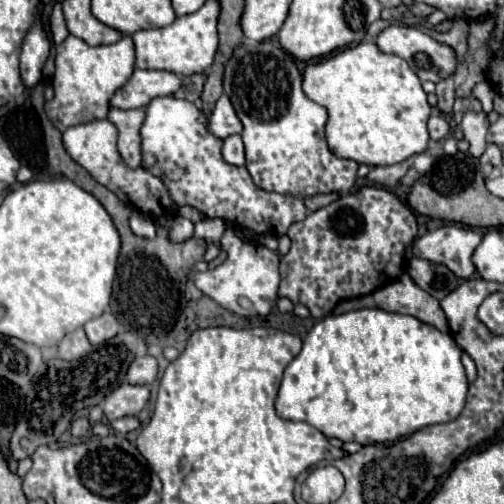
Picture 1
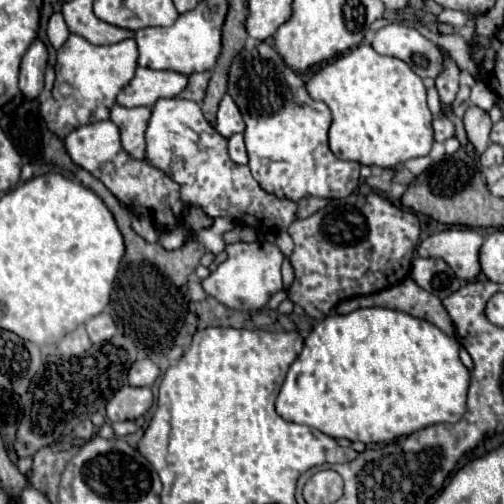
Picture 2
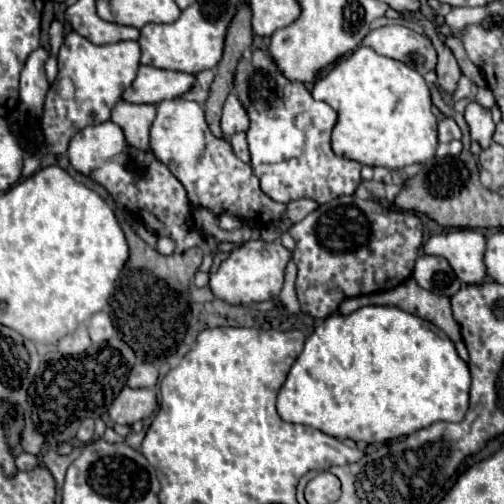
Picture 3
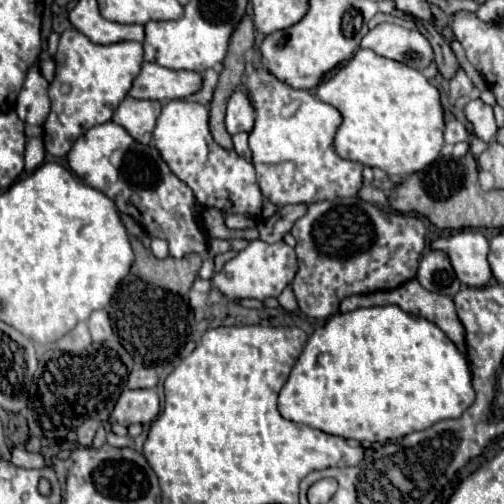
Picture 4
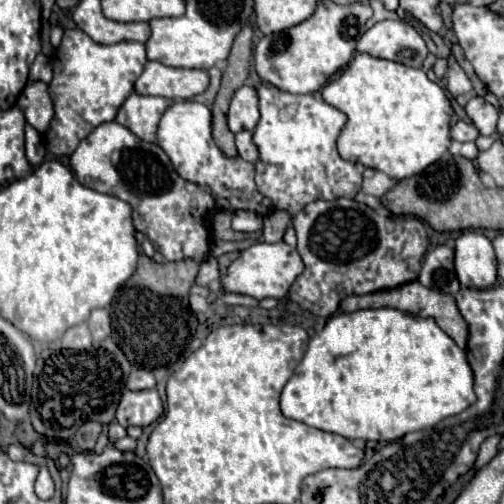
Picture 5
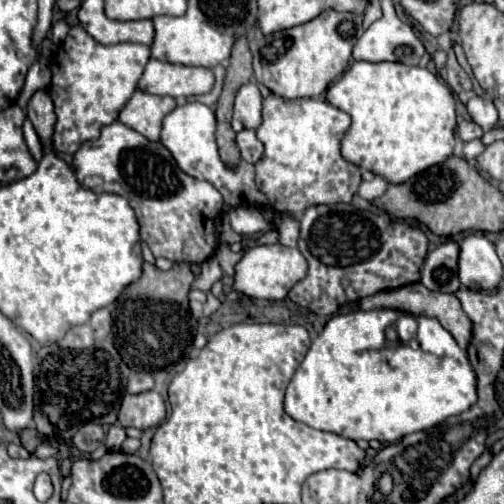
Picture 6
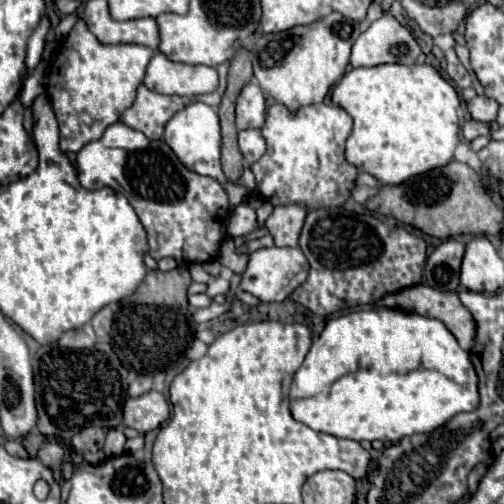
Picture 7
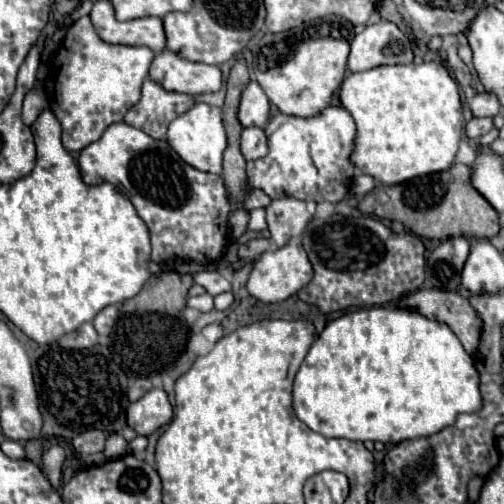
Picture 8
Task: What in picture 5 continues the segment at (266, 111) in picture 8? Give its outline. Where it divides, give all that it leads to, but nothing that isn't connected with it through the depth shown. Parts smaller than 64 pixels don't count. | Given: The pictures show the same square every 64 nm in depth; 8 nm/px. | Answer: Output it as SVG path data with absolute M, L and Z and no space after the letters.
M242 86L240 90L236 90L236 94L232 98L230 112L228 112L228 126L232 132L254 130L258 120L260 120L260 112L258 112L256 88Z

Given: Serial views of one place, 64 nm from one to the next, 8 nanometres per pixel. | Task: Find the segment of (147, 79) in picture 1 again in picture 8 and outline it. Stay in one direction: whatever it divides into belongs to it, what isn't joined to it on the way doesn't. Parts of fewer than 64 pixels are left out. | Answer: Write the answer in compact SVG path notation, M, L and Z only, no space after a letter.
M172 50L158 54L150 66L150 78L160 82L170 92L204 94L218 92L222 86L222 72L218 66L190 62Z

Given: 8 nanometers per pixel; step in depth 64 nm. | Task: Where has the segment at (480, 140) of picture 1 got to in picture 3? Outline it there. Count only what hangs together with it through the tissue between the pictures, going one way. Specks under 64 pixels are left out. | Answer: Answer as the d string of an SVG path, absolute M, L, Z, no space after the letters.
M470 102L466 106L466 122L470 126L470 134L472 134L472 140L480 142L482 148L488 148L490 142L492 142L492 134L494 134L494 128L496 124L492 122L492 116L490 116L490 110L480 106L478 102Z

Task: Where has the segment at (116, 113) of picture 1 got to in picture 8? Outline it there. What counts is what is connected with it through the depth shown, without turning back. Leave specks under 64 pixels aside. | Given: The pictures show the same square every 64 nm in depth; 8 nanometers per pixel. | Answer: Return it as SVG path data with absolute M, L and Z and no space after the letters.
M146 78L142 86L142 100L132 110L128 110L128 114L124 116L124 122L144 130L152 138L164 138L168 124L176 116L188 112L192 104L196 102L190 94L168 92L154 80Z

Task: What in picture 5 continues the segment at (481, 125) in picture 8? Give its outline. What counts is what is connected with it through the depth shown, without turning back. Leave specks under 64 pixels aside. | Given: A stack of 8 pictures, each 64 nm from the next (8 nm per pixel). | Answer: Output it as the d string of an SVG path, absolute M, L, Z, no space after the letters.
M454 122L452 124L452 130L450 130L450 136L452 140L458 140L458 142L468 142L468 140L476 140L480 136L478 128L474 124L468 124L468 122Z

